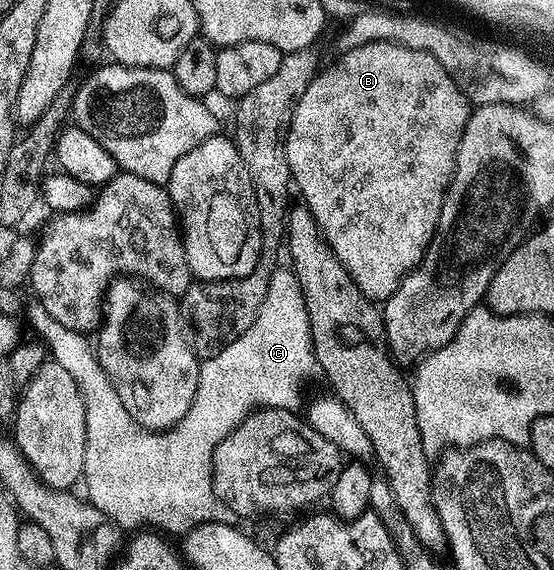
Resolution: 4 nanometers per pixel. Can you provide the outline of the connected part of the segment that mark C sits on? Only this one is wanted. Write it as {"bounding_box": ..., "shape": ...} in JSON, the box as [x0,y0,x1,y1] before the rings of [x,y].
{"bounding_box":[24,266,318,533],"shape":[[[277,266],[269,277],[266,297],[258,309],[254,325],[250,325],[246,333],[242,333],[216,354],[201,362],[198,389],[194,393],[194,401],[186,417],[182,417],[182,421],[175,427],[159,433],[141,429],[130,417],[130,413],[126,413],[85,332],[66,329],[66,325],[54,321],[54,317],[46,313],[46,305],[42,305],[42,301],[34,297],[28,297],[25,301],[24,315],[28,318],[29,325],[45,339],[40,338],[50,352],[51,362],[62,365],[62,369],[70,373],[78,393],[82,395],[86,419],[82,483],[83,486],[88,486],[88,502],[104,512],[105,520],[111,521],[121,529],[140,529],[143,528],[140,527],[143,523],[149,523],[152,526],[149,528],[159,529],[164,533],[187,533],[203,523],[219,523],[229,518],[228,507],[216,499],[211,478],[206,477],[206,469],[212,465],[214,449],[229,433],[238,429],[238,425],[242,425],[245,417],[253,411],[277,407],[299,412],[306,403],[304,386],[318,375],[316,355],[312,351],[312,326],[308,320],[306,297],[302,293],[300,278],[296,276],[295,270],[285,267]]]}

